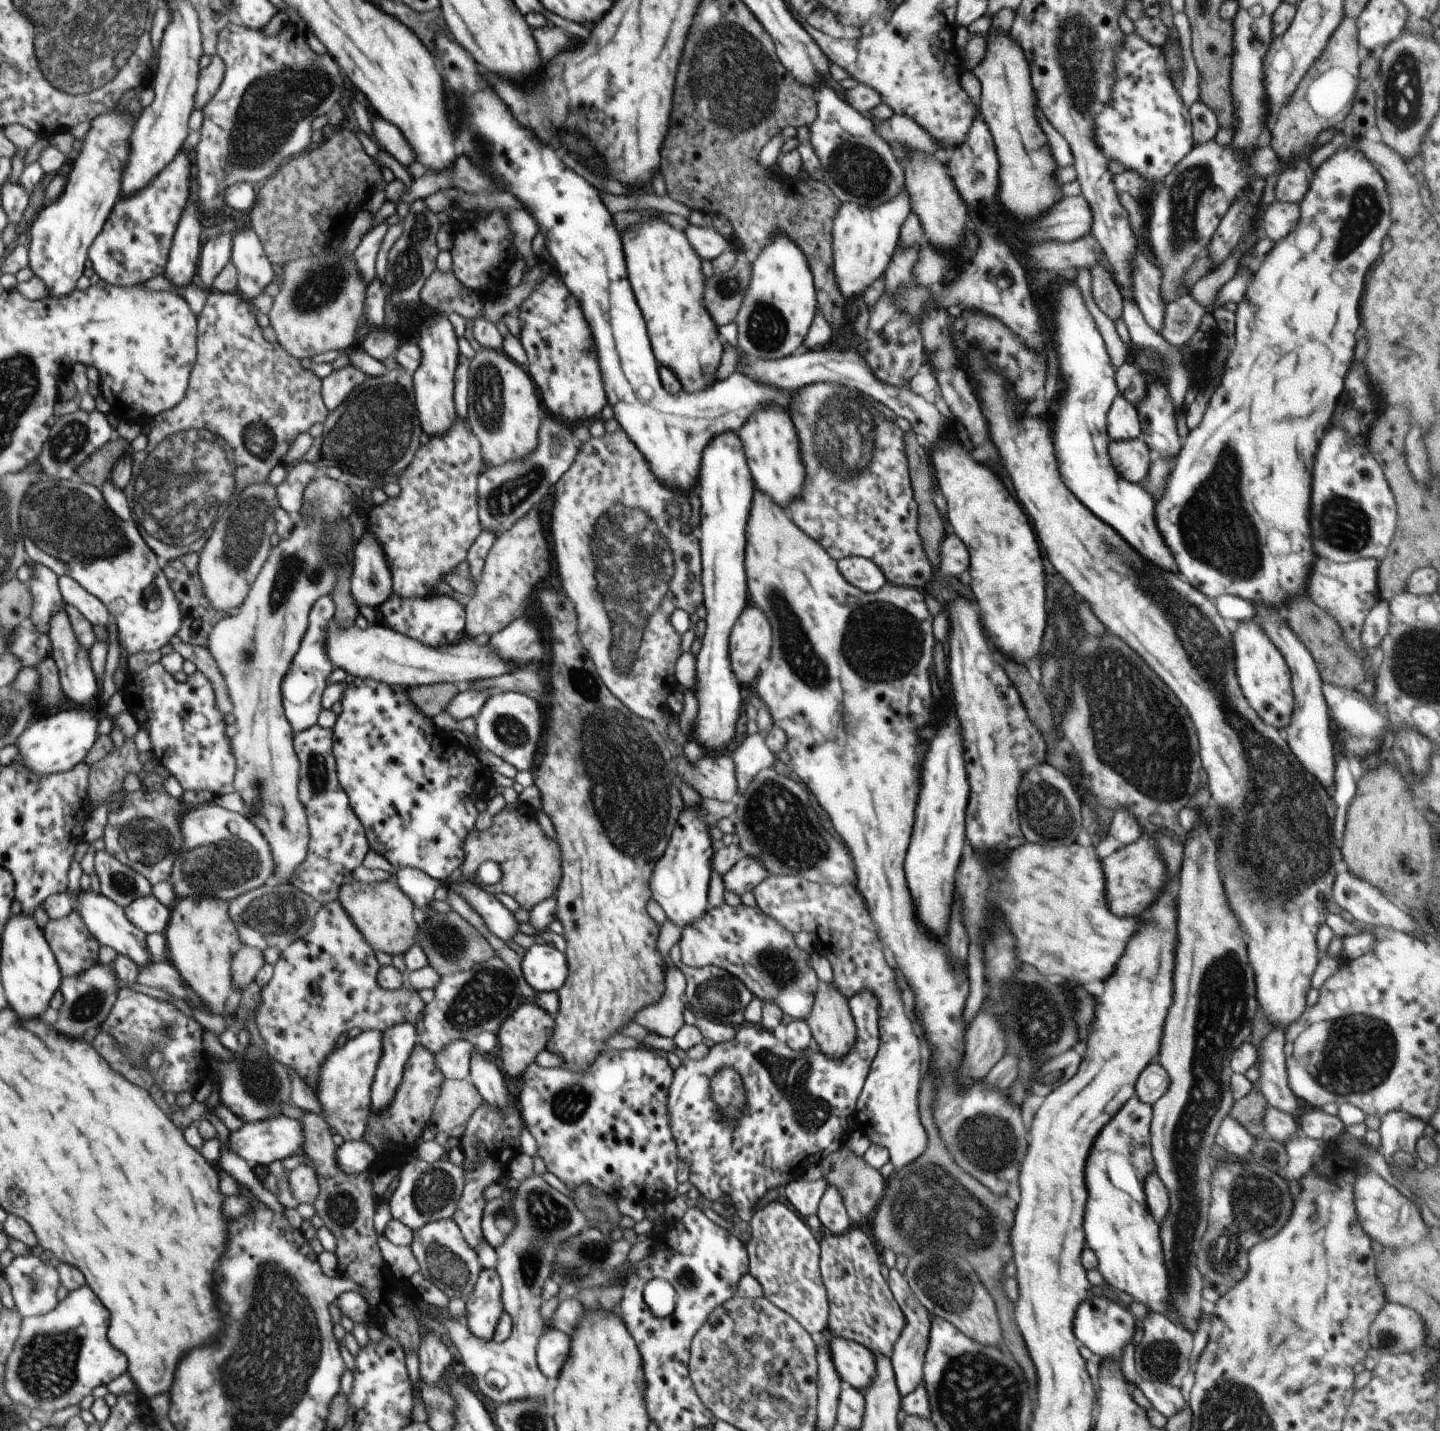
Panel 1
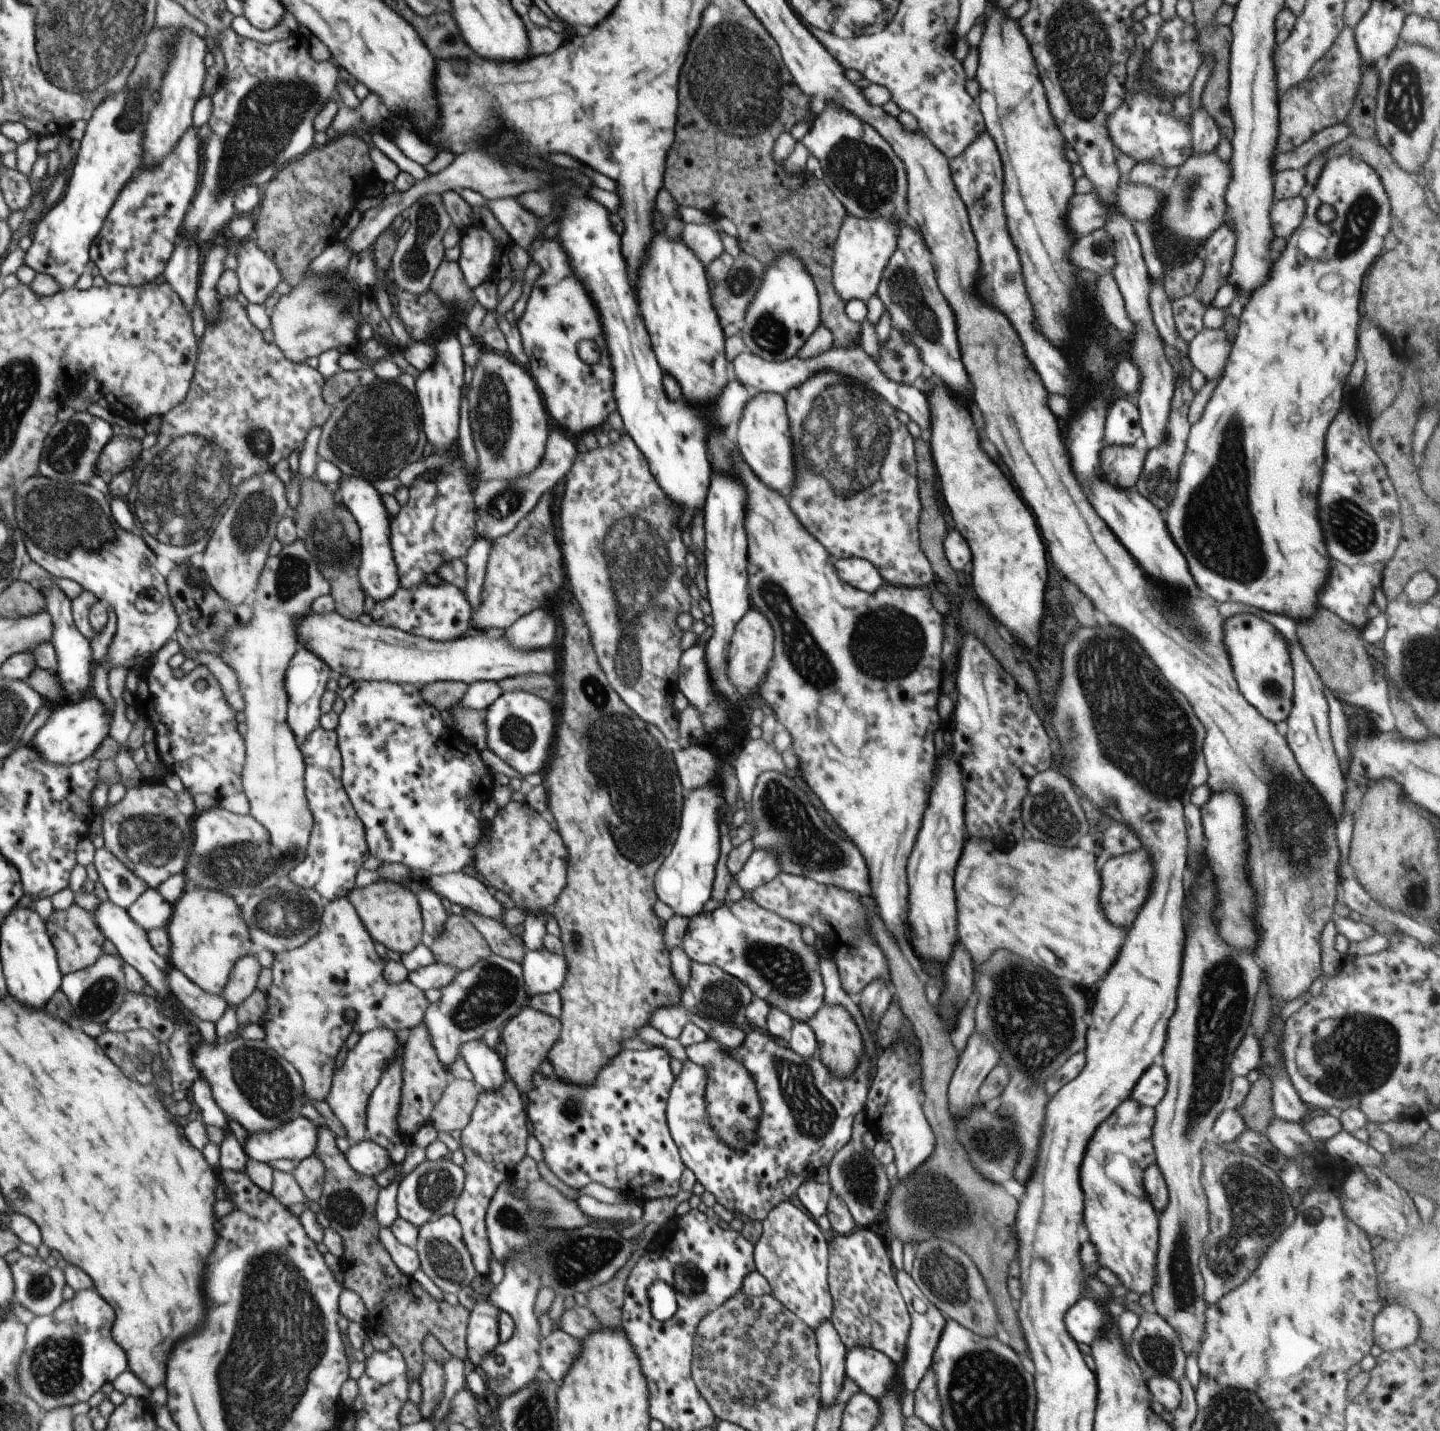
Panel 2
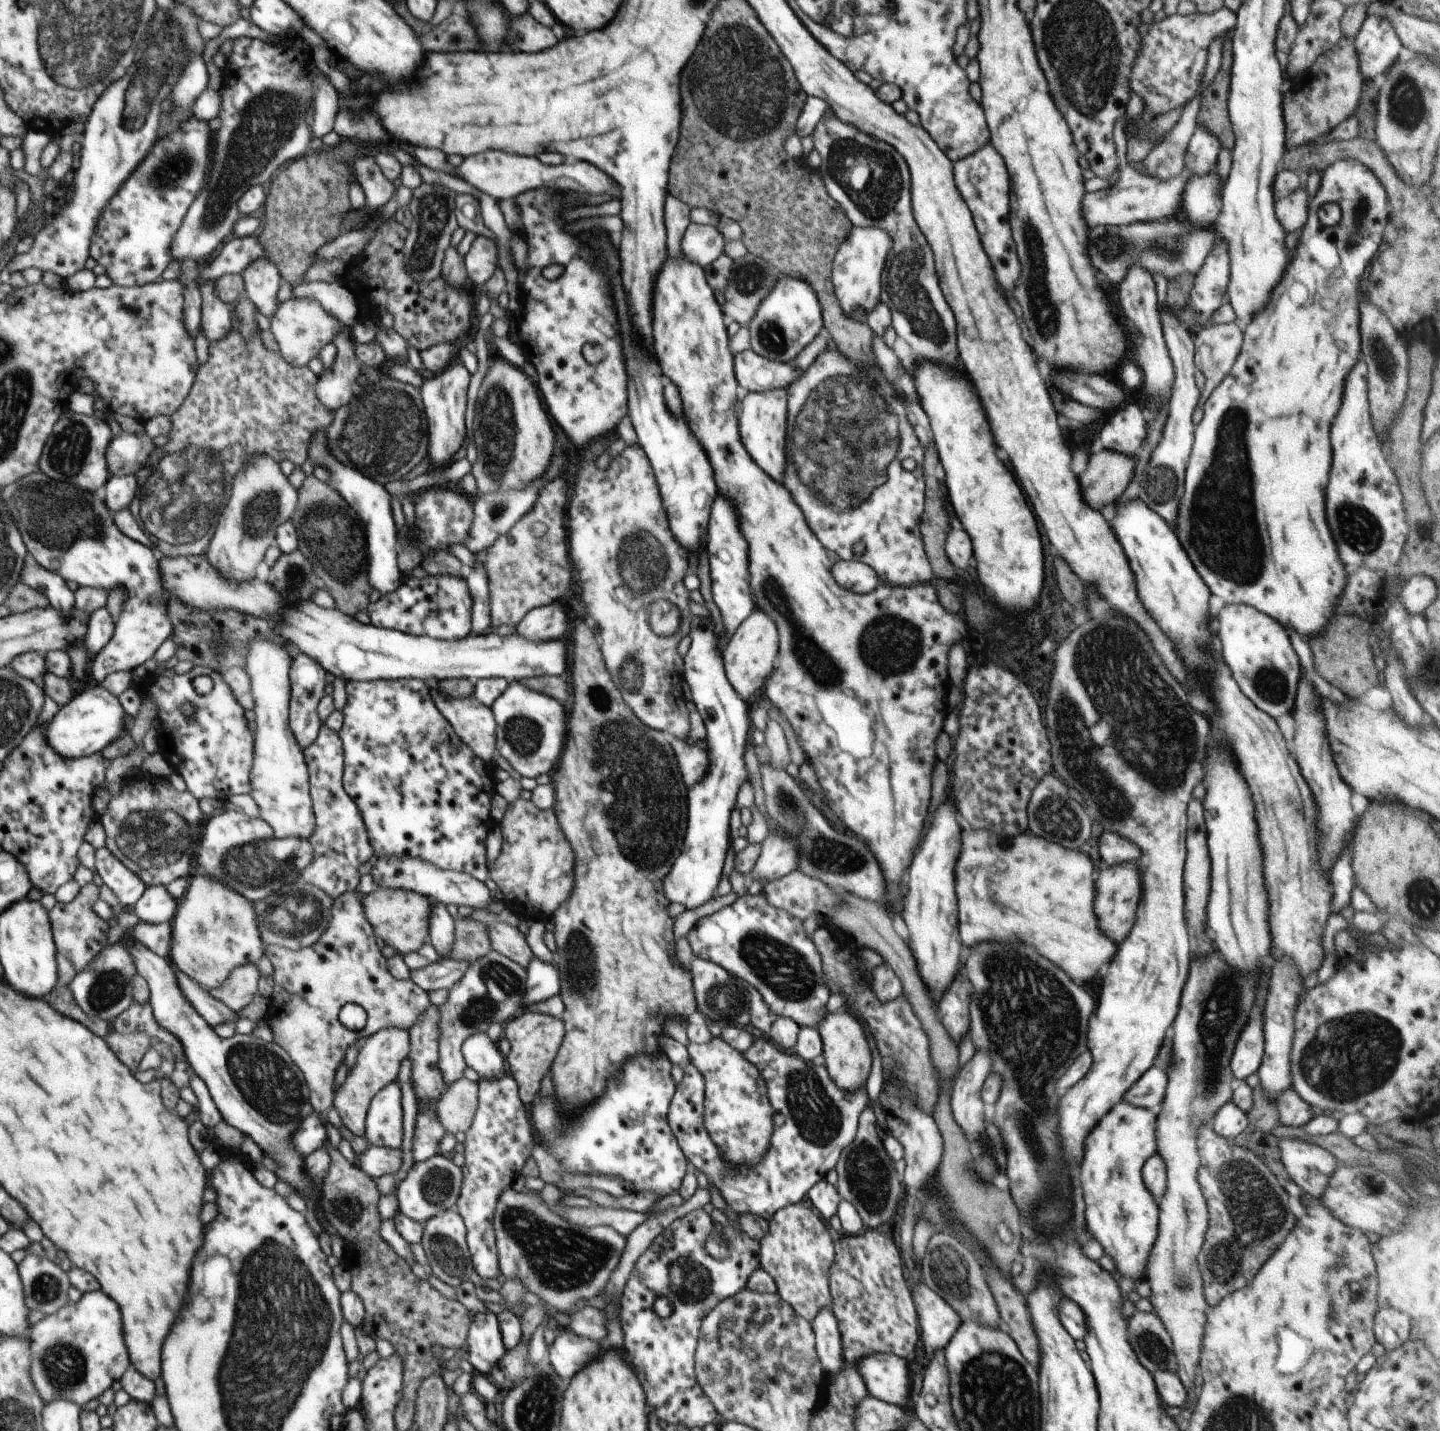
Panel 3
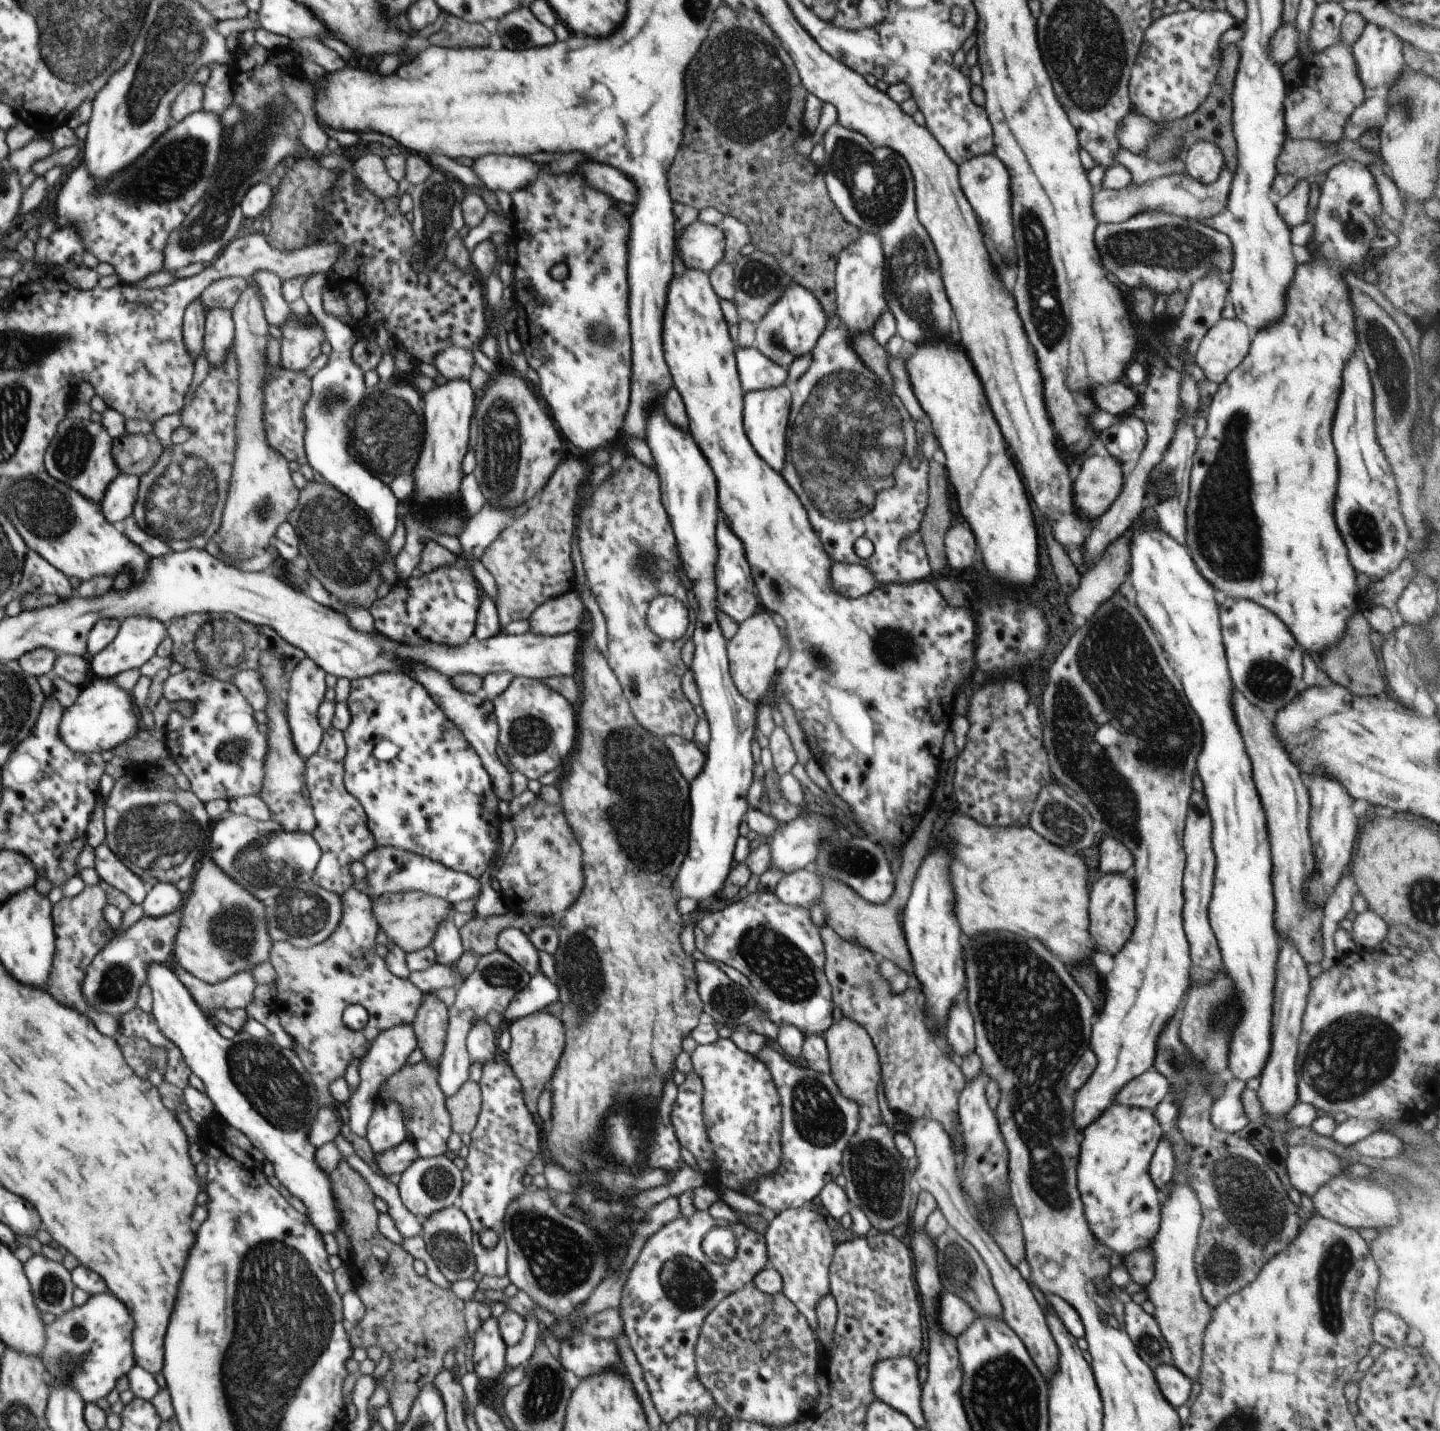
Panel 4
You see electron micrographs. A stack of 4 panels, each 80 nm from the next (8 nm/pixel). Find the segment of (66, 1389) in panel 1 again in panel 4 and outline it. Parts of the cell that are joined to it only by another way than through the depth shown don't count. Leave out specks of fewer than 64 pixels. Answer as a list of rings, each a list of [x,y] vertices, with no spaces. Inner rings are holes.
[[[104,1292],[81,1307],[74,1307],[47,1325],[43,1361],[49,1374],[49,1388],[66,1385],[75,1388],[85,1403],[98,1402],[114,1390],[120,1376],[134,1366],[132,1330],[134,1320],[128,1308],[114,1294]]]

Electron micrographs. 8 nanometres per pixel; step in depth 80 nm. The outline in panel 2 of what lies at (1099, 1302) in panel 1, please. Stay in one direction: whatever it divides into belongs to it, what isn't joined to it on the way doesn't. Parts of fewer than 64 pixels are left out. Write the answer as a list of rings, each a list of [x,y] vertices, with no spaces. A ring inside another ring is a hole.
[[[1084,1296],[1076,1304],[1068,1308],[1064,1317],[1070,1336],[1078,1343],[1089,1346],[1102,1335],[1107,1335],[1108,1329],[1116,1329],[1116,1320],[1108,1308],[1100,1307],[1095,1301]]]

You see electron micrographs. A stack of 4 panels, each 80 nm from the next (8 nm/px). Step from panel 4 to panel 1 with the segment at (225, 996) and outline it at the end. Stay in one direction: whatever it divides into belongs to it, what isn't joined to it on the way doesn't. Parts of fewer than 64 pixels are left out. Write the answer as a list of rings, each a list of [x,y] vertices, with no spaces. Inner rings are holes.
[[[243,945],[232,960],[232,988],[246,988],[255,982],[256,974],[265,966],[262,950]]]

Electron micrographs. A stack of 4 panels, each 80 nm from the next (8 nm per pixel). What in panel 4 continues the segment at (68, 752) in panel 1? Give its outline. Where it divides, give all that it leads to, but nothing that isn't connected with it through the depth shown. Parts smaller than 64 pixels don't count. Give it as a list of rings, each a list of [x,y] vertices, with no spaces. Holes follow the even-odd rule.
[[[97,679],[89,686],[83,687],[76,702],[63,712],[62,724],[59,726],[61,739],[72,749],[81,753],[100,753],[112,750],[118,745],[127,743],[138,732],[138,716],[134,714],[132,696],[114,679]]]

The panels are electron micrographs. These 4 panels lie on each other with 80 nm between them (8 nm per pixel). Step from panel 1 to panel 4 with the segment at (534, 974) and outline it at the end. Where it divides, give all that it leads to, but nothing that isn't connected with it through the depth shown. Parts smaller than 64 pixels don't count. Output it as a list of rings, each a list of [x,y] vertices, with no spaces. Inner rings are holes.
[[[539,970],[535,975],[531,975],[528,986],[514,996],[502,1015],[508,1024],[532,1013],[544,1011],[546,1006],[558,1000],[558,987]]]

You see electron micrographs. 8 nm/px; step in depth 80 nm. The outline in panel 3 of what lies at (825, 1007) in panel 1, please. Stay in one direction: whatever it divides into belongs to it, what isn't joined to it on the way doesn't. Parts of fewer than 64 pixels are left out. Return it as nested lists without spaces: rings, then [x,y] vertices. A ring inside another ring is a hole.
[[[840,1009],[835,1014],[826,1015],[816,1029],[823,1042],[825,1067],[836,1086],[843,1091],[850,1092],[858,1091],[862,1087],[865,1088],[872,1066],[872,1052],[868,1047],[865,1030],[859,1020],[848,1013],[846,1009]]]

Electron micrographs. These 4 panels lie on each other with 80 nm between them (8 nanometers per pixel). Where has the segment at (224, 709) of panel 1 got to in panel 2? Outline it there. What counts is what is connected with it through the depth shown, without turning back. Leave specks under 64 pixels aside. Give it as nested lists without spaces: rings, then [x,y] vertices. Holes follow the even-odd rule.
[[[200,653],[196,660],[198,660],[197,664],[206,665],[214,674],[214,678],[218,680],[218,684],[222,688],[226,702],[230,704],[230,708],[236,712],[242,712],[244,698],[240,696],[240,690],[238,690],[238,678],[226,662],[214,653]]]

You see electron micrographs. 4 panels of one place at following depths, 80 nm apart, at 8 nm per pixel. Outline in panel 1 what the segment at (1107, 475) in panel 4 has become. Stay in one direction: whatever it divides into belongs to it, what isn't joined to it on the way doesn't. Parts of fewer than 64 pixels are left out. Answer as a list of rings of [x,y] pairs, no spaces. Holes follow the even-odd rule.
[[[1143,438],[1128,442],[1112,442],[1108,454],[1114,470],[1128,482],[1142,482],[1147,477],[1149,462],[1153,455]]]

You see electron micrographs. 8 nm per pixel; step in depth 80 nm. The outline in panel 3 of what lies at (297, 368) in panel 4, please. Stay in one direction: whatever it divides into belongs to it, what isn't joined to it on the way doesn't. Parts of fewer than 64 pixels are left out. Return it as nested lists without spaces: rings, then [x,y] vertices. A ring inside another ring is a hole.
[[[303,298],[290,300],[279,304],[278,310],[271,319],[271,331],[280,348],[284,360],[295,367],[306,367],[308,362],[319,356],[321,350],[330,347],[332,339],[338,331],[343,331],[346,325],[336,320],[320,306],[317,300]]]

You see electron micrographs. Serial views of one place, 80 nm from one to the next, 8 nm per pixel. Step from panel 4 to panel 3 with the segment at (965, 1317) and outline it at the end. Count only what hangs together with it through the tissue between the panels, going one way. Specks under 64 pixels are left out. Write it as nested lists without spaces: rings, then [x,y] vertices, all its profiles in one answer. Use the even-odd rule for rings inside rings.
[[[918,1279],[911,1295],[923,1330],[926,1359],[929,1359],[935,1350],[945,1348],[964,1321],[952,1305]]]

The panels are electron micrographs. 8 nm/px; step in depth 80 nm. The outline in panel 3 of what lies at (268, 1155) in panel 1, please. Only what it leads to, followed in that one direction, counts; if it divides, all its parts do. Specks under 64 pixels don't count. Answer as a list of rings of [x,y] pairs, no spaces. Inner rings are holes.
[[[314,1111],[305,1118],[300,1128],[295,1130],[293,1143],[304,1156],[309,1155],[320,1147],[324,1147],[328,1142],[328,1134],[324,1127],[323,1118],[326,1119],[325,1114]]]

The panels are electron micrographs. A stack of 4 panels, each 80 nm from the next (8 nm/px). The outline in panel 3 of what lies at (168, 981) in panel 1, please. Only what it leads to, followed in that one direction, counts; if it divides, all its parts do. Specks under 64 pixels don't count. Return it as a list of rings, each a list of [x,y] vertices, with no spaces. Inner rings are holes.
[[[178,971],[177,981],[180,990],[186,995],[190,1004],[196,1009],[202,1018],[215,1027],[217,1024],[231,1022],[239,1019],[239,1014],[229,1009],[223,1002],[209,996],[207,989],[203,989],[196,981],[193,981],[187,974]]]

